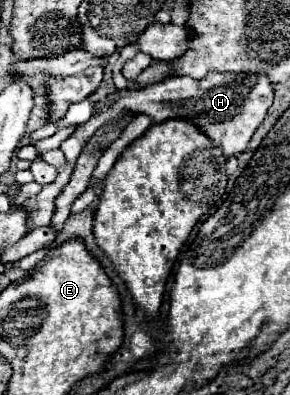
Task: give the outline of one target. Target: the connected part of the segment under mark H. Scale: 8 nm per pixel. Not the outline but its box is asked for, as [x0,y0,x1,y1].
[23,71,274,229]

